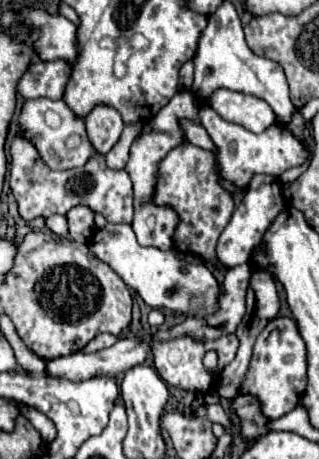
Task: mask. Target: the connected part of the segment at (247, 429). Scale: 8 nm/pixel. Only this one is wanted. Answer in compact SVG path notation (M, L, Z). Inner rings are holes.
M238 394L234 400L232 400L232 406L230 406L236 422L238 422L238 434L246 440L250 438L258 438L258 436L264 436L268 434L268 418L262 414L262 408L260 408L260 402L256 396L252 394Z

